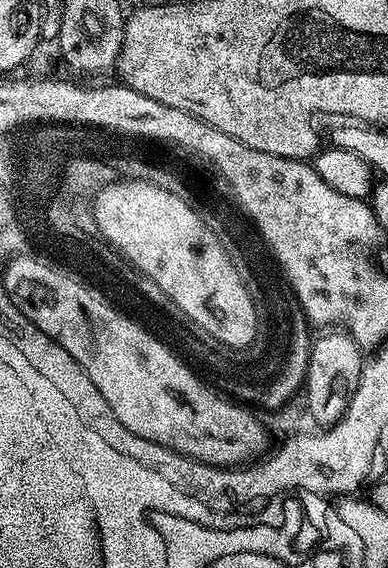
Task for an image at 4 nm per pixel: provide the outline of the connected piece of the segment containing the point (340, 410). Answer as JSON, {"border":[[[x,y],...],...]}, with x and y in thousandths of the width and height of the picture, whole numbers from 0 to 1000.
{"border":[[[856,577],[838,583],[820,599],[807,600],[799,614],[799,641],[796,650],[784,660],[789,671],[789,697],[784,710],[796,734],[820,743],[817,748],[848,750],[884,736],[892,718],[899,717],[902,704],[910,702],[910,694],[920,687],[923,671],[930,667],[930,657],[938,651],[943,636],[938,618],[928,607],[912,599],[905,586],[887,577]]]}

